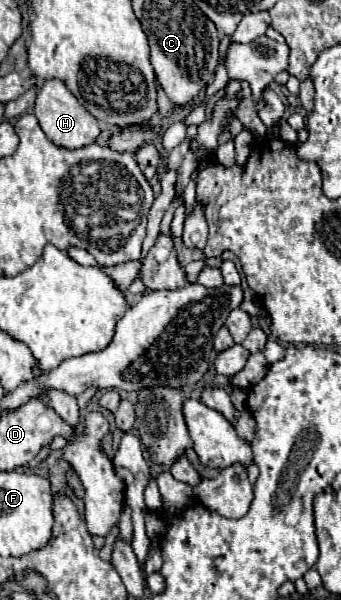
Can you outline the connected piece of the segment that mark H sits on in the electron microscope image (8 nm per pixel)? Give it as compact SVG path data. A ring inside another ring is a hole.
M59 79L45 81L45 85L37 91L37 101L35 101L35 117L45 131L45 135L59 147L63 149L81 149L85 145L95 143L95 139L101 133L99 121L81 107L81 103L71 95L71 91L61 83Z

